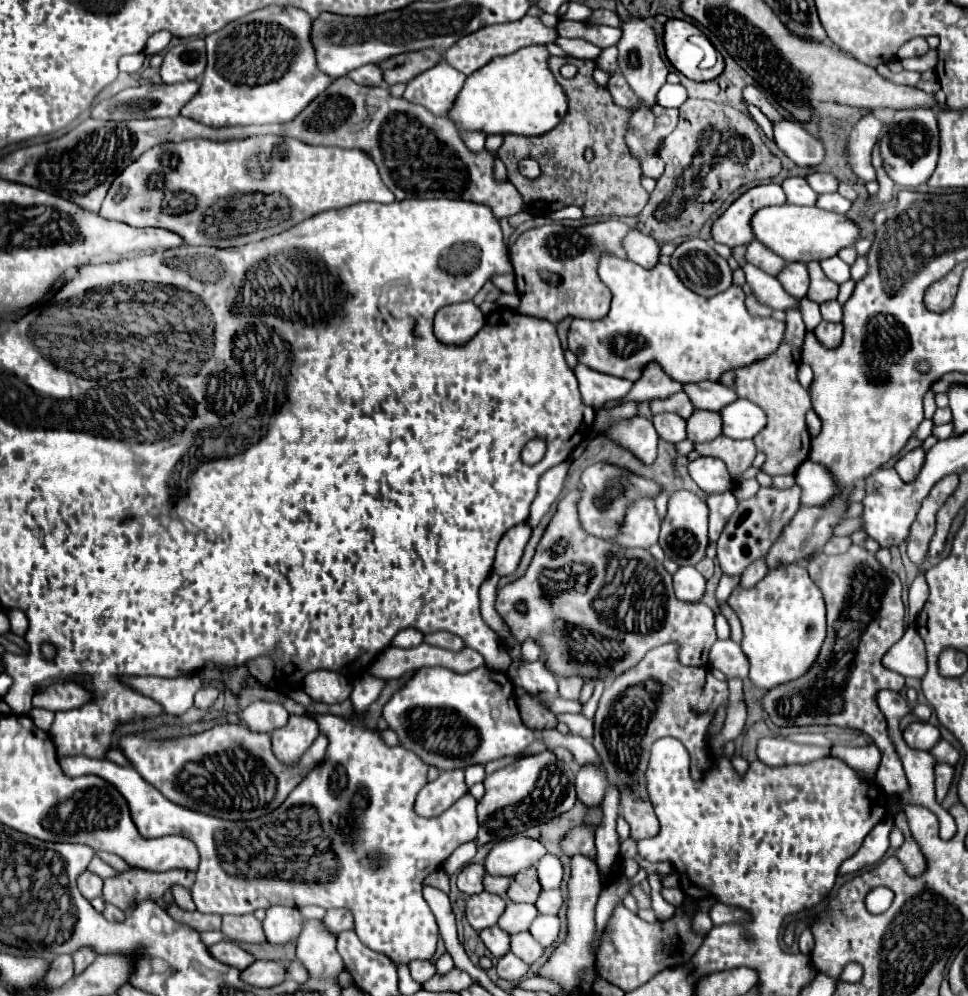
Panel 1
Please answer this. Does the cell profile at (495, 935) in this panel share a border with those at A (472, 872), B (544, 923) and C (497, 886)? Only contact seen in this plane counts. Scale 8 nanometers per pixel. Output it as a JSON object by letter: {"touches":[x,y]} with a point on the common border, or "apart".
{"A":"apart","B":"apart","C":"apart"}

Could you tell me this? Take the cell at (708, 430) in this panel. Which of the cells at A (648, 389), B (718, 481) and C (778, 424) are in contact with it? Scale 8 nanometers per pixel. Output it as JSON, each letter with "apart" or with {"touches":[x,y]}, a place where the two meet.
{"A":"apart","B":"apart","C":"apart"}

